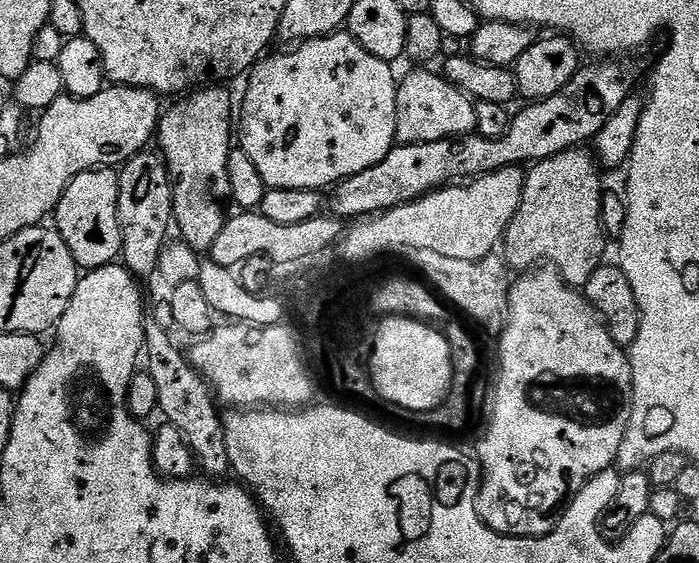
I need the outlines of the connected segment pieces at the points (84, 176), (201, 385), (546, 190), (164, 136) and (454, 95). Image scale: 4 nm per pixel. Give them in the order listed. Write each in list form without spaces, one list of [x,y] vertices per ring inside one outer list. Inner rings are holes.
[[[115,167],[92,168],[78,174],[66,186],[54,213],[54,227],[66,242],[81,269],[91,270],[113,263],[121,255],[122,234],[118,222],[120,174]]]
[[[151,318],[144,322],[144,346],[146,349],[146,371],[154,378],[154,386],[158,386],[158,412],[165,416],[177,428],[179,439],[187,444],[195,463],[201,473],[212,478],[220,478],[230,465],[226,454],[226,438],[224,422],[216,417],[217,401],[214,393],[203,376],[192,366],[191,359],[184,356],[172,345],[173,337],[162,326],[158,326]],[[148,360],[148,364],[147,364]]]
[[[583,147],[571,148],[569,152],[539,160],[527,169],[518,214],[514,214],[510,226],[504,231],[502,241],[502,255],[509,269],[516,271],[517,268],[517,273],[523,274],[543,265],[540,263],[545,260],[548,263],[545,265],[555,269],[565,284],[571,284],[573,288],[580,290],[586,282],[590,282],[590,274],[594,274],[594,270],[600,267],[605,259],[604,243],[606,243],[604,227],[600,224],[601,169],[593,153],[584,151],[588,150]]]
[[[208,86],[192,93],[189,93],[186,97],[183,97],[182,102],[174,105],[169,111],[168,109],[161,115],[161,119],[159,124],[157,125],[157,135],[156,142],[157,145],[160,144],[160,154],[167,166],[168,175],[172,180],[172,213],[173,213],[173,221],[175,227],[179,228],[180,234],[179,237],[183,240],[183,242],[191,249],[195,250],[200,254],[207,253],[211,246],[214,244],[214,240],[218,238],[218,234],[220,234],[224,223],[226,223],[228,219],[228,211],[226,212],[226,206],[228,207],[229,200],[231,199],[231,190],[230,190],[230,180],[228,174],[228,162],[229,162],[229,154],[232,149],[232,142],[230,142],[230,132],[234,130],[234,104],[232,108],[232,98],[231,96],[223,89],[225,87],[222,86]]]
[[[412,70],[396,90],[396,139],[402,144],[438,142],[476,132],[476,104],[439,71]]]

